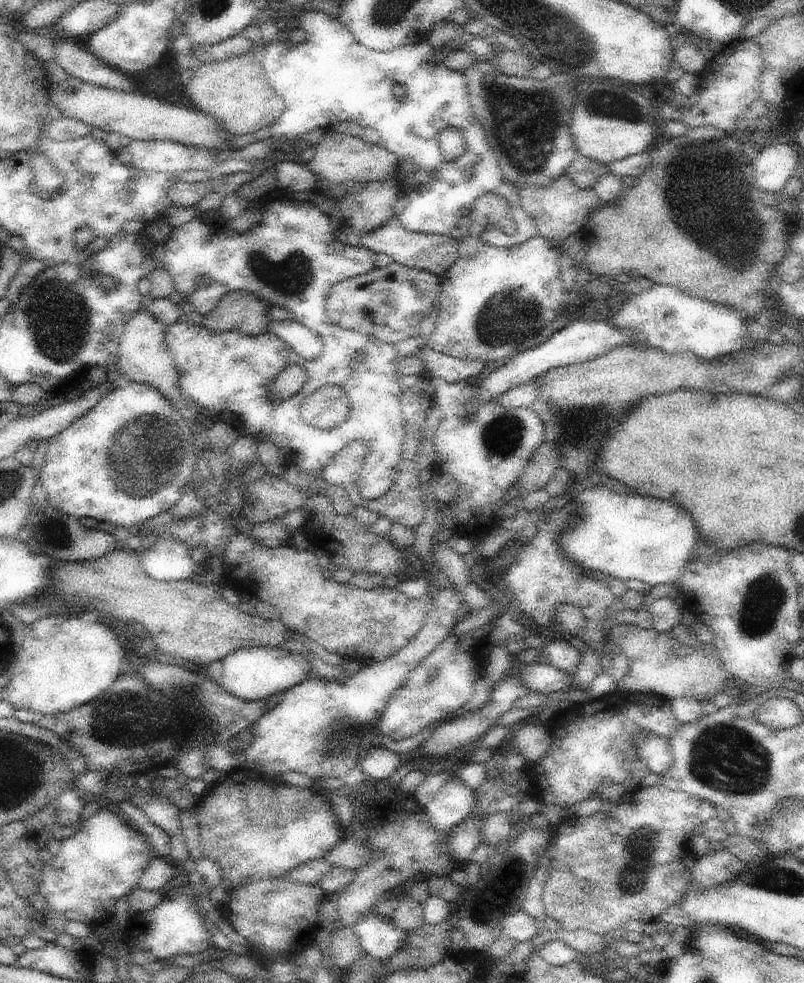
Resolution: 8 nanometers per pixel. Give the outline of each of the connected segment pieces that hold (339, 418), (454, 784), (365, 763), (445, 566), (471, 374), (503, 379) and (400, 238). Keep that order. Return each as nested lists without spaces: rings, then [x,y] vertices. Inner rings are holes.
[[[326,384],[304,400],[300,414],[306,424],[330,430],[348,418],[350,402],[340,386]]]
[[[454,774],[424,807],[436,830],[448,834],[471,816],[475,806],[475,790]]]
[[[381,745],[375,748],[372,746],[360,763],[363,774],[378,781],[392,781],[392,776],[403,766],[406,766],[406,762],[404,762],[402,755]]]
[[[447,542],[433,544],[432,558],[439,564],[440,571],[445,572],[449,580],[461,591],[473,581],[474,570],[470,569],[461,554],[447,547]]]
[[[430,344],[418,350],[416,358],[422,360],[428,374],[444,378],[450,384],[476,378],[485,366],[485,362],[478,362],[478,360],[460,360],[460,358],[442,354],[434,350]]]
[[[582,318],[575,319],[566,327],[555,332],[546,342],[528,350],[520,349],[520,353],[511,357],[508,363],[493,370],[480,384],[476,385],[478,396],[476,396],[474,402],[464,406],[464,414],[470,416],[471,412],[482,408],[482,405],[486,402],[492,402],[492,400],[500,398],[512,388],[526,384],[526,382],[538,378],[540,374],[544,374],[550,369],[594,360],[606,354],[606,352],[610,352],[612,348],[618,348],[622,344],[627,345],[630,340],[632,340],[632,332],[628,328],[621,328],[616,324],[610,325],[604,320],[597,322]]]
[[[396,215],[394,218],[390,218],[390,222],[380,226],[378,230],[360,235],[360,245],[377,254],[386,253],[392,256],[396,262],[404,264],[408,268],[424,268],[428,272],[438,275],[441,279],[446,276],[446,272],[450,270],[459,255],[459,242],[454,240],[452,236],[406,230]]]

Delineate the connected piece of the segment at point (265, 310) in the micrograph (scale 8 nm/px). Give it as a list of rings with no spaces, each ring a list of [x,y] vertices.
[[[242,290],[228,292],[205,316],[201,326],[210,332],[231,331],[241,337],[264,335],[272,323],[268,316],[270,308],[270,302],[260,300],[256,294]]]

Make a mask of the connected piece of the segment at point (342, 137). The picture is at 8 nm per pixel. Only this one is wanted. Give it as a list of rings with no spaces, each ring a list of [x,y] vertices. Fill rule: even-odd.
[[[328,129],[324,140],[317,144],[315,149],[314,158],[306,165],[318,179],[328,180],[330,183],[342,184],[352,181],[368,184],[374,181],[389,181],[395,179],[396,174],[401,171],[400,156],[390,152],[384,144],[372,144],[363,137],[335,133]]]

